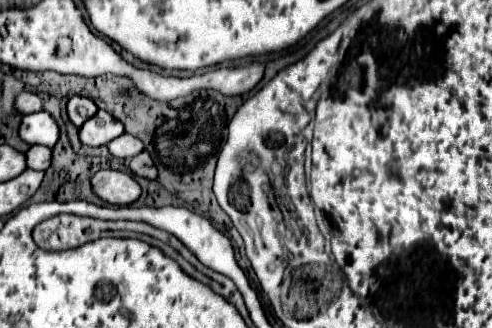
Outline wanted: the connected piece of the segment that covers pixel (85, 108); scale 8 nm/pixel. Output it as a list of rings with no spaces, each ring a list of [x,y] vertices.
[[[75,95],[67,103],[67,111],[69,111],[69,119],[73,121],[73,125],[81,127],[87,119],[91,119],[97,113],[97,105],[89,97]]]

